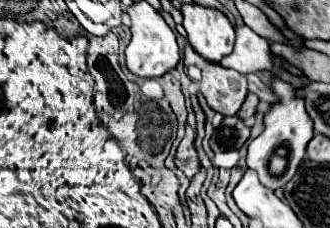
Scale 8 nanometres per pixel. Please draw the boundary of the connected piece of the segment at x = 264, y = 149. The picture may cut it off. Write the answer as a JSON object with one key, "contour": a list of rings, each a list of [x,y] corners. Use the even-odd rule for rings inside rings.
{"contour":[[[271,75],[271,91],[277,97],[277,101],[269,107],[269,111],[263,117],[263,133],[249,143],[249,149],[247,149],[247,165],[257,171],[259,181],[265,187],[279,189],[279,187],[283,187],[295,175],[295,169],[303,161],[305,147],[307,147],[307,143],[313,137],[313,121],[311,121],[307,109],[305,109],[305,97],[299,97],[297,95],[299,89],[295,85],[291,85],[289,81],[281,79],[279,75]],[[279,145],[287,145],[289,147],[289,163],[287,163],[285,173],[273,175],[269,171],[269,157],[271,157],[273,149],[279,147]]]}

